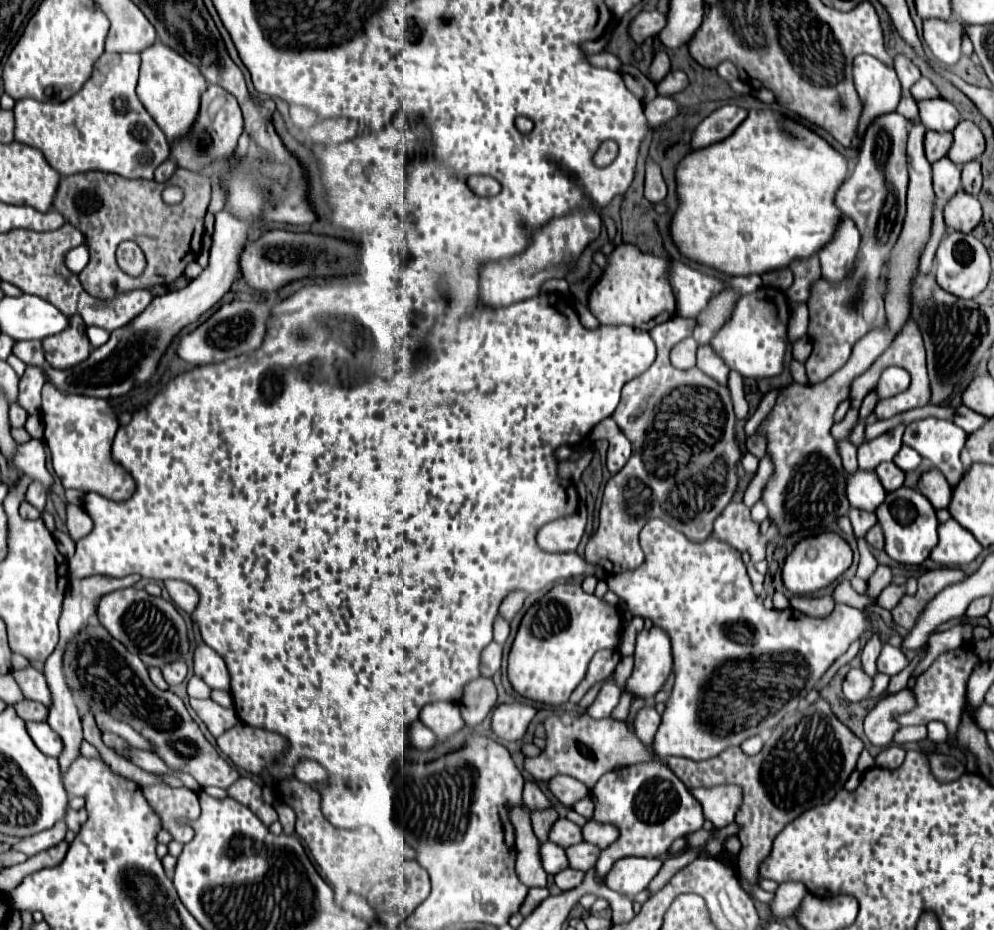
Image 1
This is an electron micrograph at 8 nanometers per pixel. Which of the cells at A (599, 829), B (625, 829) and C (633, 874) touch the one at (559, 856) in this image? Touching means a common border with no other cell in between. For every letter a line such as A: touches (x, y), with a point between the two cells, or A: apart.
A: apart
B: apart
C: apart

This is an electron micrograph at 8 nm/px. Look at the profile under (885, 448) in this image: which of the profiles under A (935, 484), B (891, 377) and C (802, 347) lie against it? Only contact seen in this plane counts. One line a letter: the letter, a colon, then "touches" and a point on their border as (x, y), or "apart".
A: apart
B: apart
C: apart

